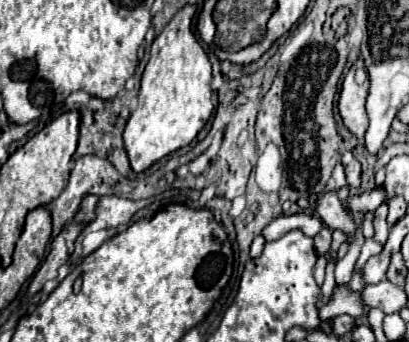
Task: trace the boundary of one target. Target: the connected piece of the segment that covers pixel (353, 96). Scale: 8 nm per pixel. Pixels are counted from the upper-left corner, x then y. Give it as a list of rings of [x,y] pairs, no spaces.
[[[351,68],[343,80],[341,96],[339,96],[339,112],[343,118],[343,124],[349,132],[353,132],[357,138],[363,138],[367,132],[367,112],[365,112],[365,100],[367,100],[367,88],[369,82],[357,84],[355,80],[355,68]]]

